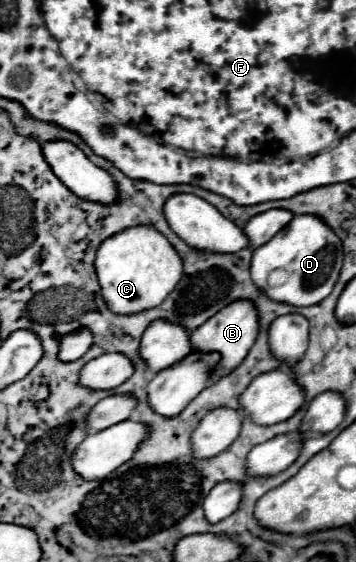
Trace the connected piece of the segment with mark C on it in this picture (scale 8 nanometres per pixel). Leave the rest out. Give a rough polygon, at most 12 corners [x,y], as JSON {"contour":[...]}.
{"contour":[[153,225],[99,245],[95,269],[109,309],[163,303],[183,261]]}

